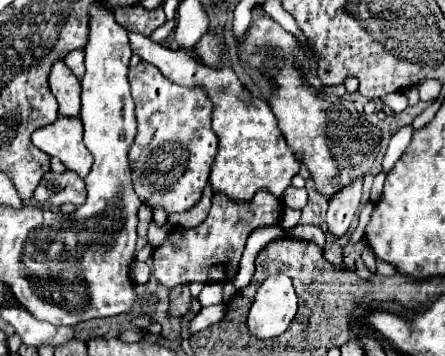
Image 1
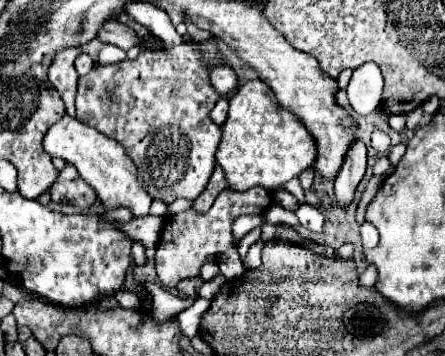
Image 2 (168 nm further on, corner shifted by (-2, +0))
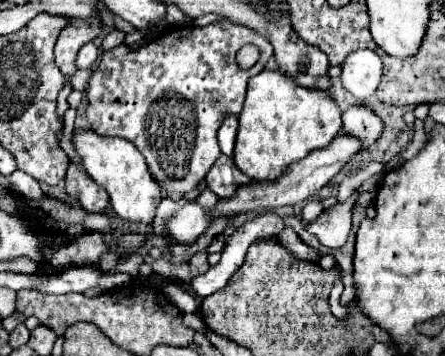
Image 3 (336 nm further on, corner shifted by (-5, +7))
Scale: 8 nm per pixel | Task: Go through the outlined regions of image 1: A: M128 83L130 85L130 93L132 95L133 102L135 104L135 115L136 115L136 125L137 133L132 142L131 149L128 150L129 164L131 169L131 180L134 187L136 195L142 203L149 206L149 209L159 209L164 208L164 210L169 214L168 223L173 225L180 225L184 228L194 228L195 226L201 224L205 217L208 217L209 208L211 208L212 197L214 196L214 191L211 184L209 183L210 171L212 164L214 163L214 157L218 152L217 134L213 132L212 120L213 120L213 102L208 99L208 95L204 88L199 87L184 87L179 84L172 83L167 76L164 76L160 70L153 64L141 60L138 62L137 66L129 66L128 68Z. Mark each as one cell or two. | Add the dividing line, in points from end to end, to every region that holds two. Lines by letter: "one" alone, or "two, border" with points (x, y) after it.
A: two, border (208, 183), (203, 187), (201, 196), (194, 205), (186, 210), (169, 214)

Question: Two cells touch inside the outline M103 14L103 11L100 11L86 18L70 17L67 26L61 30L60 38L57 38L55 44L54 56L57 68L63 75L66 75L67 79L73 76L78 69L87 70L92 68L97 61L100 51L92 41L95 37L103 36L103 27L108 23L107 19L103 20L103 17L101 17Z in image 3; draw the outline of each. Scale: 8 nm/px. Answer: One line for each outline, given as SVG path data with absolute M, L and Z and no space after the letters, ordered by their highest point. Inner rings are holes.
M103 11L95 12L86 18L70 17L67 26L60 32L57 38L54 56L57 68L66 78L73 76L78 68L76 67L76 57L79 48L92 42L95 37L103 36L103 27L108 23L103 20Z
M94 42L86 43L83 47L79 48L76 57L76 67L80 70L90 69L93 67L95 61L99 57L99 49Z

